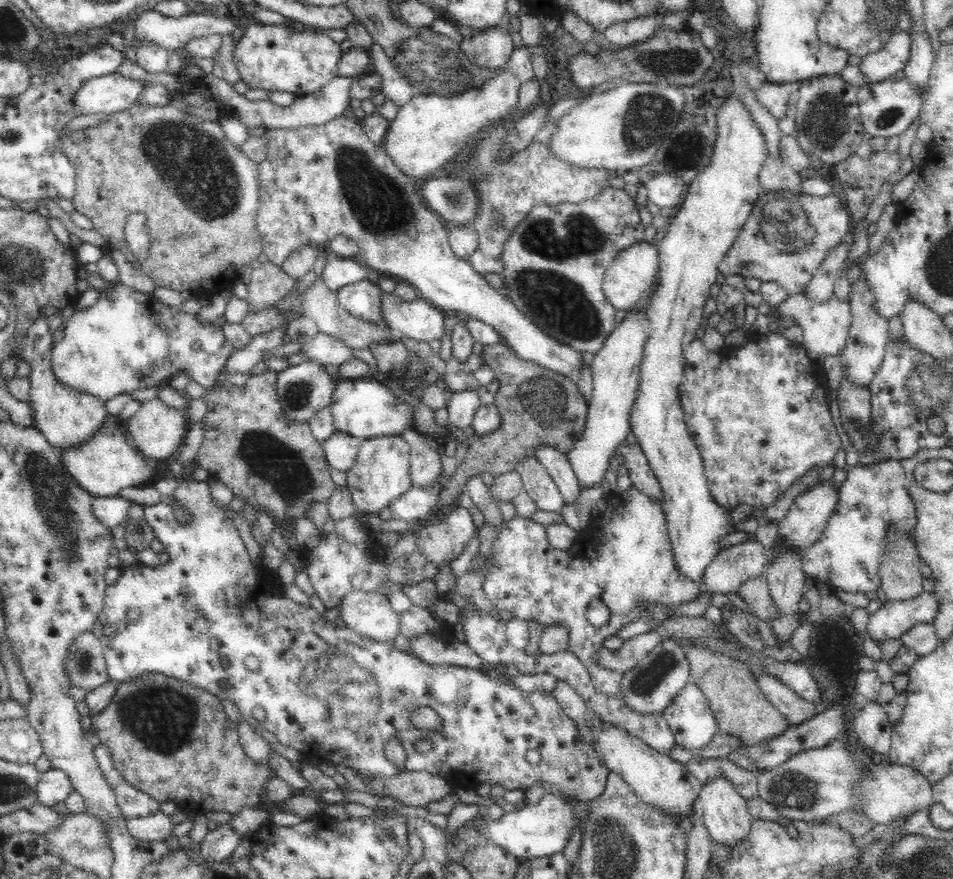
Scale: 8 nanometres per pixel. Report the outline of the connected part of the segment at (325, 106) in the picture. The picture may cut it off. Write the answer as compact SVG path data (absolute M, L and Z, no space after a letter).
M213 74L205 75L203 78L205 84L207 84L208 92L210 96L213 96L214 101L224 107L230 107L230 109L236 110L240 122L244 124L244 126L247 126L248 129L266 126L267 129L284 130L305 126L324 125L334 118L342 117L345 109L349 108L349 103L351 101L349 90L353 79L354 77L343 77L338 75L316 92L309 95L298 96L293 104L280 107L273 104L270 100L247 100L245 95L234 90L232 84L221 78L216 78Z

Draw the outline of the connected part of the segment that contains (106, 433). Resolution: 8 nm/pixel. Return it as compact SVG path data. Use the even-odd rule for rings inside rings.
M110 414L106 422L90 438L84 446L63 450L61 452L64 459L64 467L72 475L72 479L88 491L92 497L119 496L124 488L134 488L139 485L156 479L158 466L156 460L148 460L140 453L140 449L130 439L124 422L118 418L113 418ZM122 428L125 429L122 430Z

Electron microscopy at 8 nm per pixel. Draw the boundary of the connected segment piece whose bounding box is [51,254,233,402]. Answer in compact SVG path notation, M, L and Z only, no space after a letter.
M108 255L96 261L99 276L112 282L108 290L100 293L98 300L84 310L70 310L65 322L64 336L60 342L53 345L52 373L56 381L78 391L90 394L106 402L110 398L124 392L158 386L164 378L172 379L178 370L185 370L190 380L198 384L212 387L220 376L228 354L233 347L226 341L222 327L212 323L199 324L195 314L182 313L177 307L168 307L152 293L133 290L118 281L118 267Z

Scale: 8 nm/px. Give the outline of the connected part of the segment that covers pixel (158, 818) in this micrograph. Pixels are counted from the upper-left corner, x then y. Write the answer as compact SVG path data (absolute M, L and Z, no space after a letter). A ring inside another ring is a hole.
M160 810L150 816L126 819L125 822L130 835L138 840L150 842L163 841L164 838L168 838L173 826L170 815Z

